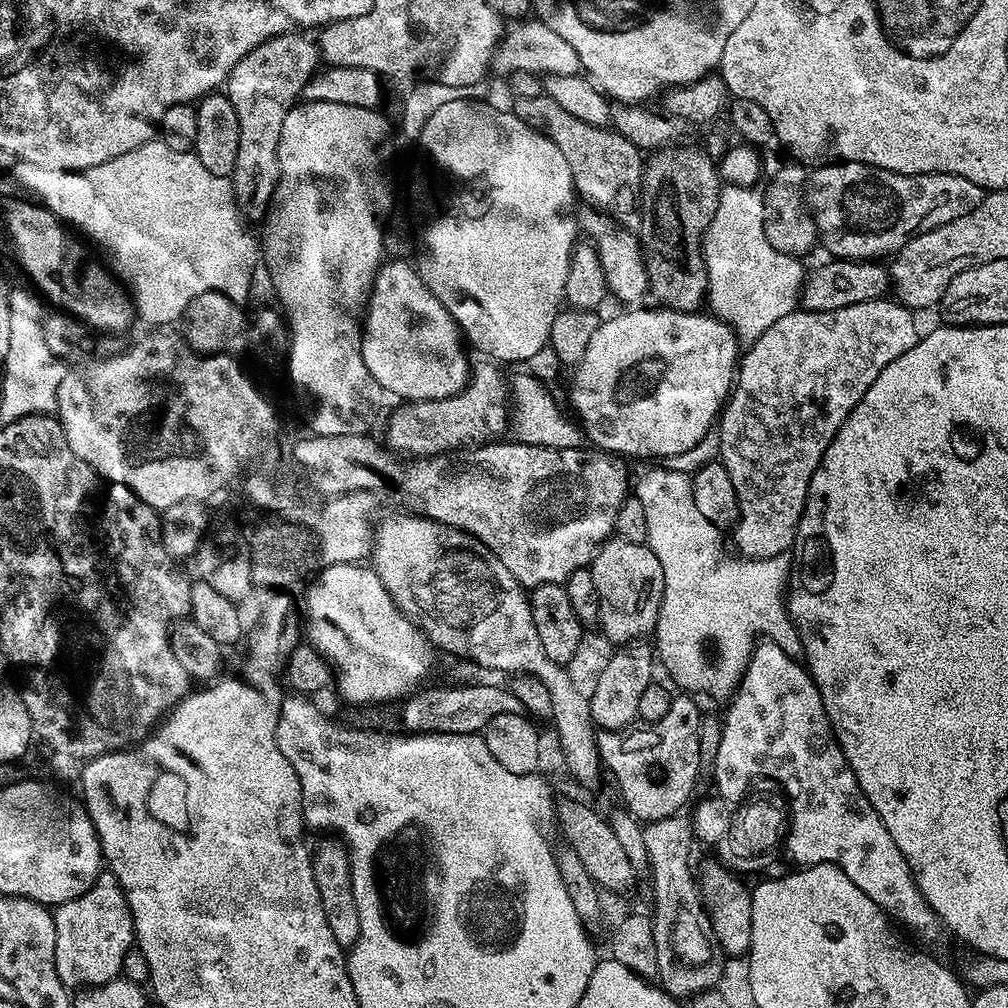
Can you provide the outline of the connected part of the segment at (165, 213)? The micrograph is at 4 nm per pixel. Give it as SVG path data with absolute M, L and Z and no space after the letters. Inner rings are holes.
M153 138L148 143L138 146L138 150L130 150L130 154L122 154L110 162L102 162L102 166L87 168L85 172L46 170L42 166L34 166L33 164L24 164L21 169L21 172L16 176L16 180L29 192L25 192L29 197L35 198L44 207L49 208L61 222L75 229L89 245L97 244L104 251L105 257L103 256L103 259L106 261L107 267L115 273L119 283L127 288L128 294L132 298L135 315L139 319L141 316L146 323L152 324L148 326L172 326L175 320L177 323L183 317L184 311L187 310L190 302L193 302L198 295L206 294L207 291L216 291L239 305L243 305L245 303L244 299L251 294L252 275L258 271L258 265L252 261L252 248L258 243L257 237L252 236L251 230L248 229L251 227L236 208L231 179L227 176L219 177L210 174L199 162L193 151L170 150L170 146L166 146L163 140Z

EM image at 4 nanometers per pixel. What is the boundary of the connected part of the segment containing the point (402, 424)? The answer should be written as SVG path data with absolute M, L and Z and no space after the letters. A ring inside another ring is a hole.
M492 362L473 363L467 388L450 398L441 400L414 400L401 403L388 420L386 444L397 454L409 452L412 458L436 458L455 448L468 448L496 442L508 428L510 384L504 381L501 369Z

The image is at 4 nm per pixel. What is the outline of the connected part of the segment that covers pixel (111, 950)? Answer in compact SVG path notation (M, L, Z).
M111 870L101 871L86 894L59 905L54 912L54 962L58 978L69 990L96 988L123 973L126 954L134 946L132 915L122 886Z

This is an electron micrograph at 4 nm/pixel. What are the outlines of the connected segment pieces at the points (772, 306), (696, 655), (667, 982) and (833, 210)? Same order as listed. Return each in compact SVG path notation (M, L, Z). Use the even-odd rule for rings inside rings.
M740 185L724 186L720 189L720 197L718 198L718 210L714 210L714 218L710 222L707 230L703 234L702 238L702 254L705 260L705 268L707 269L707 303L713 315L719 317L724 323L730 325L736 332L737 339L745 345L752 344L758 338L774 326L778 319L785 317L786 314L793 312L797 309L799 302L802 298L804 282L807 279L806 267L804 268L804 262L797 256L782 254L781 251L775 250L774 246L770 244L769 239L765 234L765 214L764 214L764 194L759 187L746 187L743 188Z
M663 466L650 468L646 472L646 480L640 481L637 486L635 483L634 494L646 510L646 543L650 550L654 550L658 562L662 562L664 575L662 606L654 633L654 652L659 667L661 664L668 671L667 679L677 689L688 694L705 692L719 702L727 701L740 685L752 651L761 638L770 639L775 644L794 640L794 629L786 603L786 585L792 572L792 557L788 552L761 560L749 560L739 554L724 556L724 544L720 541L721 529L716 528L714 522L709 522L698 511L698 505L694 502L692 476L686 473L665 469ZM708 643L716 647L716 657L712 664L704 664L704 644Z
M675 814L647 821L643 829L642 842L646 842L652 876L654 908L650 915L654 947L658 949L658 983L664 991L684 1002L719 985L716 983L724 972L726 957L714 934L697 873L696 876L692 873L694 833L691 819L684 814Z
M849 160L820 166L815 171L806 189L806 203L812 210L822 248L824 244L829 257L842 260L891 257L906 247L913 236L970 214L986 195L985 189L970 182L970 178L945 172L907 176Z

